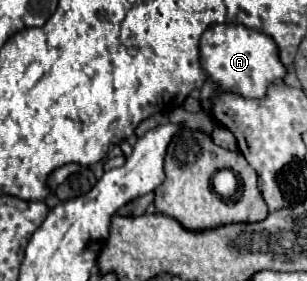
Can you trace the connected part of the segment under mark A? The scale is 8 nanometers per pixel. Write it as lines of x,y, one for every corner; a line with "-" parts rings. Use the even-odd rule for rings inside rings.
223,23
211,25
201,37
201,67
207,77
217,81
221,89
231,89
243,97
263,97
267,85
273,79
281,79
287,71
285,65
279,63
277,45
271,37
251,31
239,23

